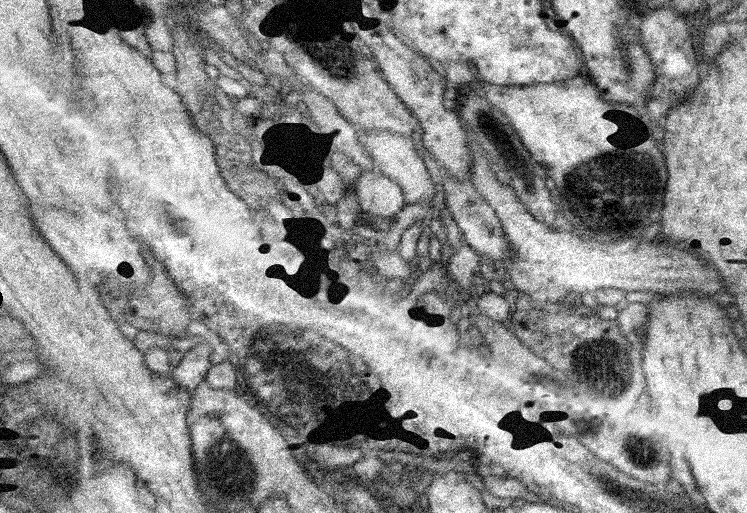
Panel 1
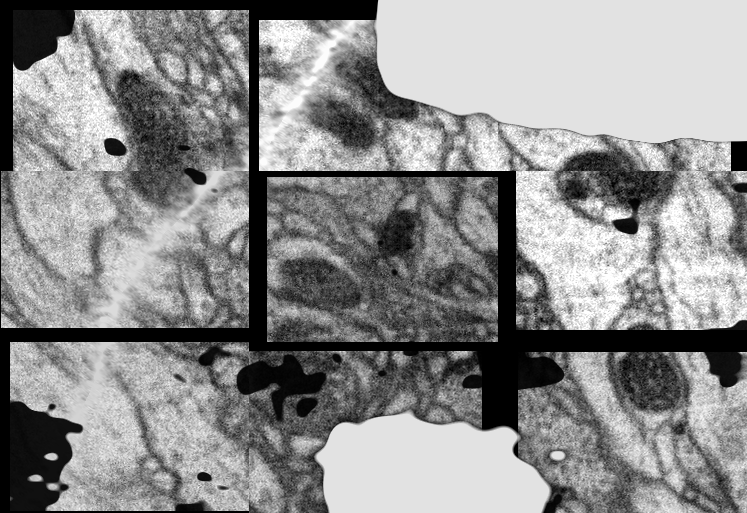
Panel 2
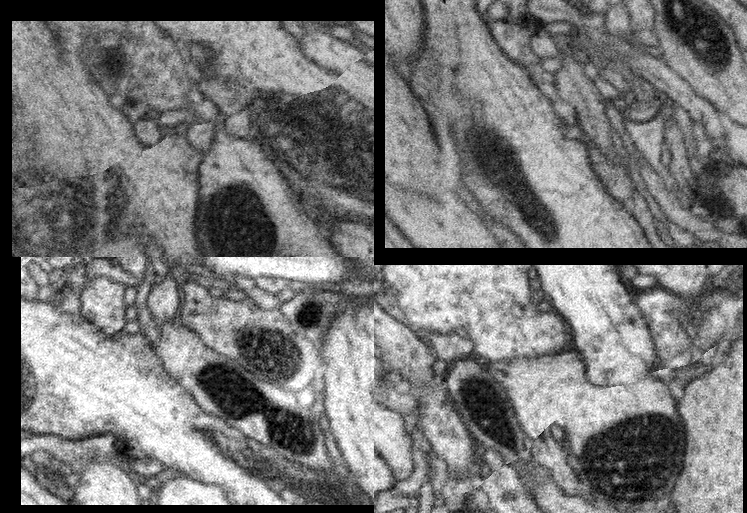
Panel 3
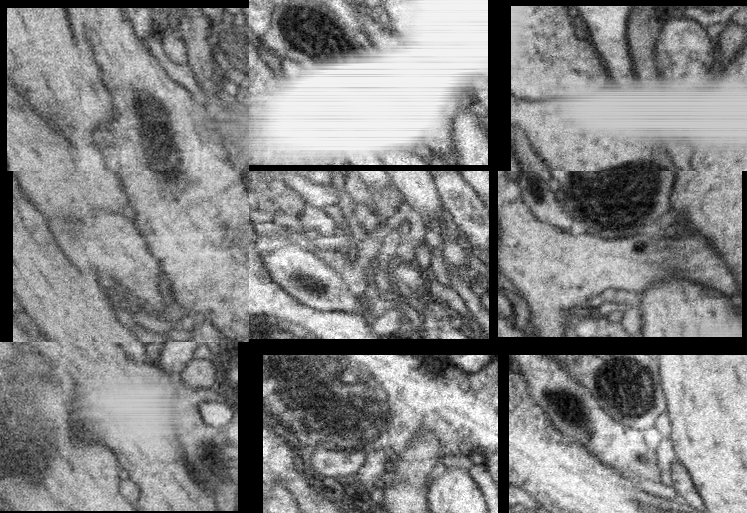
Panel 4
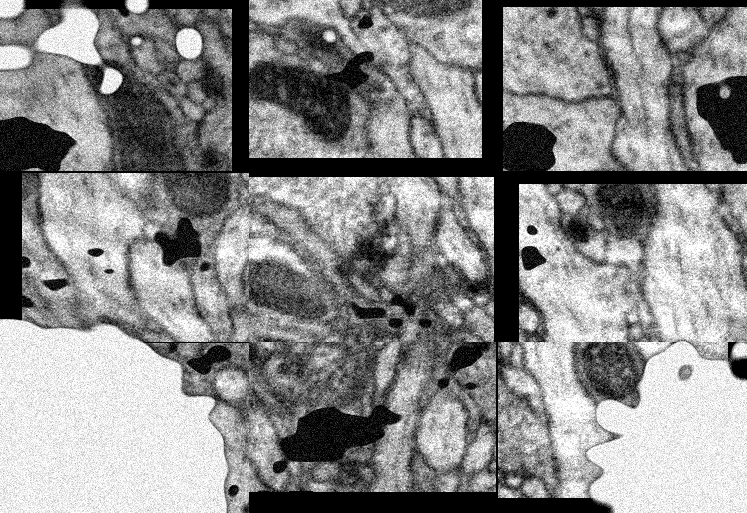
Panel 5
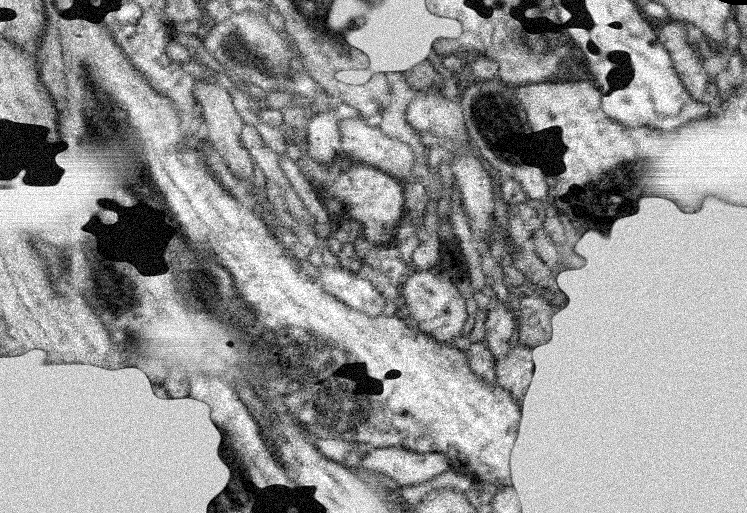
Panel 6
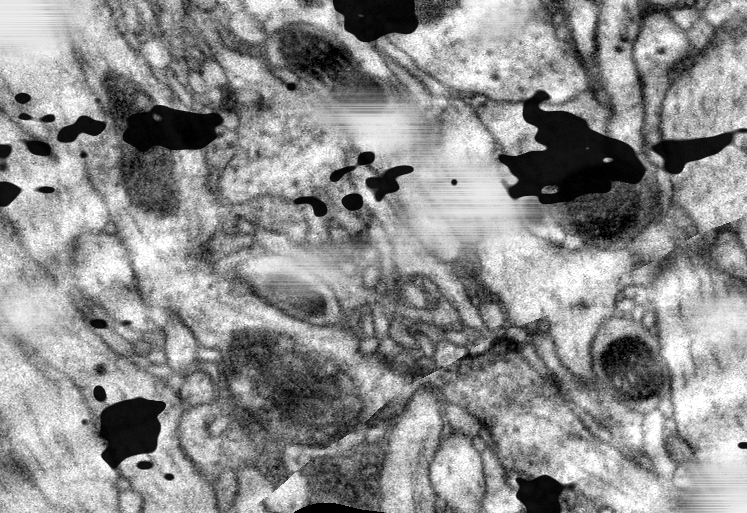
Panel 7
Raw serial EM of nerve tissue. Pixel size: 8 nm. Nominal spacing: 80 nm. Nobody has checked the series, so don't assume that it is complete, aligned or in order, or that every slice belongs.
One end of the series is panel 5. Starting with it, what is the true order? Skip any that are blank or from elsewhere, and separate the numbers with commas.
5, 2, 7, 4, 1, 3, 6

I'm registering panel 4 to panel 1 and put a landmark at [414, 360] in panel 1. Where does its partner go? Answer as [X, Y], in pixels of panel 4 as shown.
[416, 368]

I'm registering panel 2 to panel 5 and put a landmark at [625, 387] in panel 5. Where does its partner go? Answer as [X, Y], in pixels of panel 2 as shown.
[670, 402]

